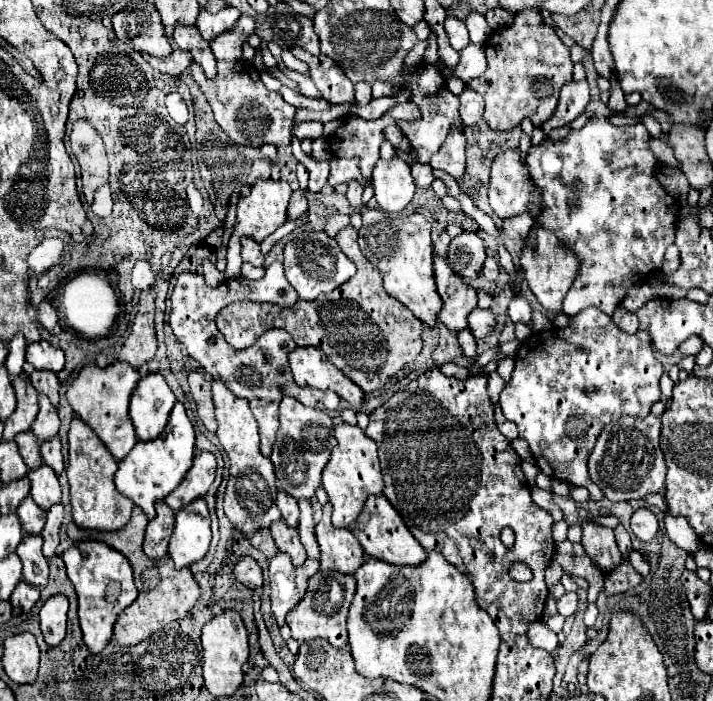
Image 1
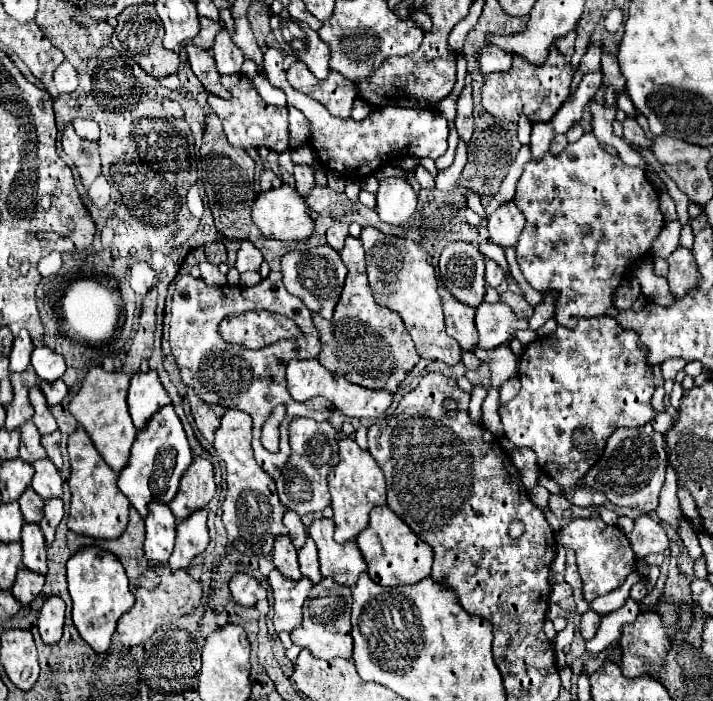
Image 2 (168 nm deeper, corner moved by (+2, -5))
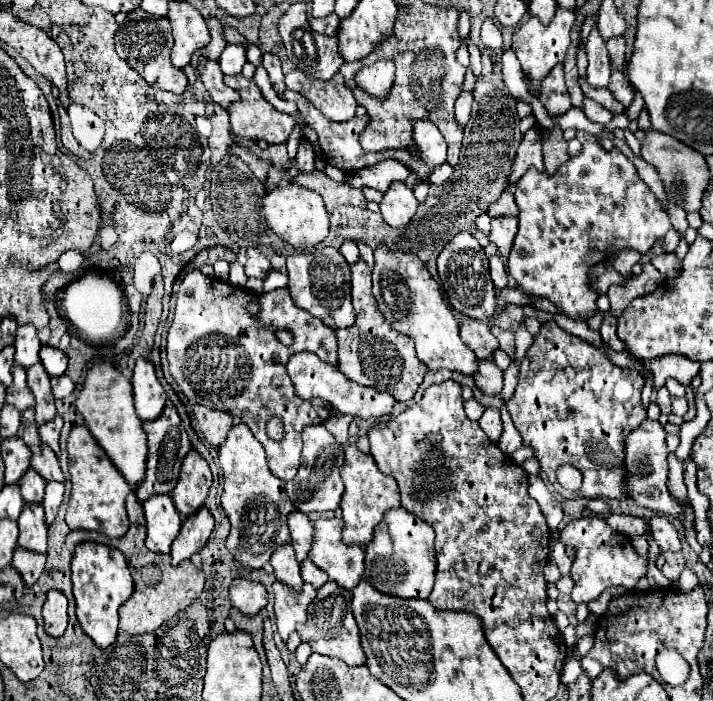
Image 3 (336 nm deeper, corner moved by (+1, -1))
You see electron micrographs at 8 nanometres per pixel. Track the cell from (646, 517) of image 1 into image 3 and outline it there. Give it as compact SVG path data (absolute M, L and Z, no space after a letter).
M654 516L648 520L648 534L650 538L660 546L660 550L680 550L680 538L678 538L678 532L676 528L664 518L664 516Z

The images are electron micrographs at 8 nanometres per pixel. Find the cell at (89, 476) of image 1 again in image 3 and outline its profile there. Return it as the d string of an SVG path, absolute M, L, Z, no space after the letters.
M74 426L68 436L68 464L72 478L72 496L66 510L66 524L70 528L96 530L108 538L124 536L128 530L124 502L130 492L130 484L124 480L124 476L120 476L118 468L110 462L86 426Z

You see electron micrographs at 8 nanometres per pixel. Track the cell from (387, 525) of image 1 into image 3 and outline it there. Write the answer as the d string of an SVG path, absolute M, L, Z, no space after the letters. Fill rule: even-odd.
M392 508L374 528L372 540L366 544L366 572L364 578L380 592L400 598L426 598L432 592L436 572L434 530L424 520L412 516L404 508ZM394 566L404 566L394 576Z

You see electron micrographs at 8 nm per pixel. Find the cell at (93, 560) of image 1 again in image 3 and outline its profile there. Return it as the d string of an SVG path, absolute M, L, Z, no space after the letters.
M96 542L78 544L72 556L72 584L76 598L76 616L82 630L96 642L98 648L108 648L116 640L118 608L134 592L134 580L130 576L124 554L116 548Z

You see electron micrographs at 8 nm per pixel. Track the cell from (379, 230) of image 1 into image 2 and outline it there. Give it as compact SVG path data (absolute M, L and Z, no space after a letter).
M363 228L361 242L367 254L367 276L375 302L401 316L419 356L427 360L441 360L449 366L461 362L463 350L459 348L459 342L445 332L441 296L437 290L439 284L435 270L427 260L427 250L409 238L389 236L377 228Z

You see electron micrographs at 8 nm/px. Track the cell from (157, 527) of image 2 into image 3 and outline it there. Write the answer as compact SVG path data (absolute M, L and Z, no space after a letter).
M168 494L152 496L142 506L146 514L146 526L148 526L146 548L152 552L170 554L170 544L174 542L182 522L172 504L172 498Z

